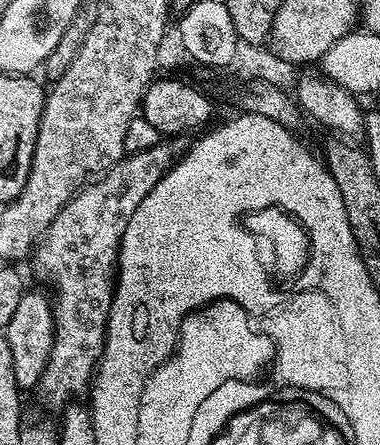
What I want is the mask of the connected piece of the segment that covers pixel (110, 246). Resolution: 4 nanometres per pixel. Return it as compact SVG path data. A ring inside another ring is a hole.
M168 143L122 157L118 165L90 181L65 205L31 254L38 279L53 288L55 339L51 359L41 376L39 394L56 411L80 398L80 393L90 392L97 365L105 353L105 332L113 291L117 288L117 254L123 231L127 231L135 207L147 199L151 187L163 179L178 157L179 149Z

